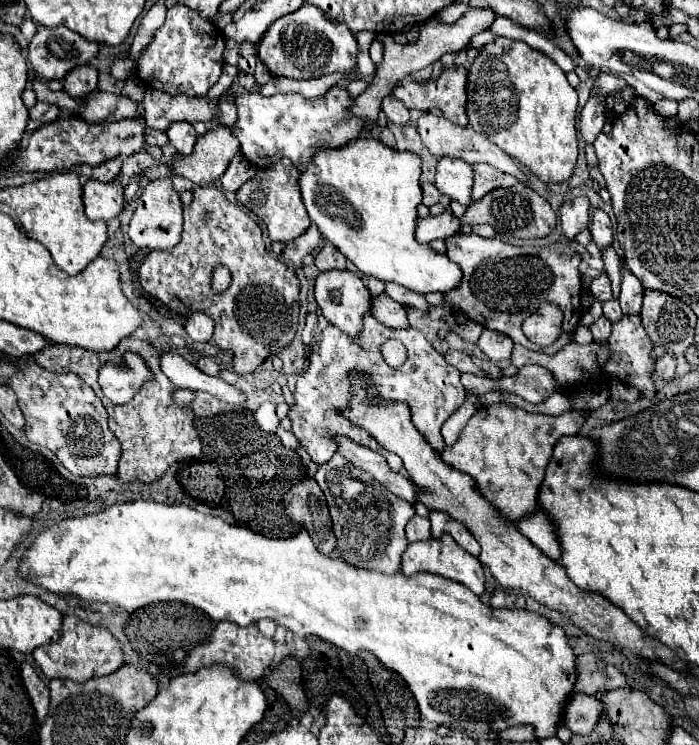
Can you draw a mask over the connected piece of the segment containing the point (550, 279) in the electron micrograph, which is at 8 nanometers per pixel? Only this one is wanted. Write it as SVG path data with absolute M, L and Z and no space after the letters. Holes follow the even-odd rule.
M461 232L445 238L445 246L447 246L449 260L459 264L463 272L463 280L459 288L453 288L451 292L443 294L441 306L429 306L427 314L433 320L445 322L447 316L463 314L465 318L477 322L479 326L501 332L509 336L513 342L543 354L555 354L573 342L573 332L583 316L583 306L581 306L583 284L577 270L581 256L577 252L573 252L569 246L563 244L545 246L545 248L511 246L501 242L499 238L481 238L477 234L461 234ZM573 294L575 294L575 312L573 312ZM543 300L555 302L565 314L563 336L549 348L541 348L533 344L531 340L527 340L527 336L523 336L521 330L523 320L531 312L535 312Z

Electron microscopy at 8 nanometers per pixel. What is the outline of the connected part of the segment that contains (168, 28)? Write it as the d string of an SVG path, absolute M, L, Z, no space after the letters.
M175 4L169 8L165 24L155 32L151 44L141 54L137 62L137 78L149 88L169 94L205 96L221 76L223 48L225 36L211 20L203 20L195 10Z

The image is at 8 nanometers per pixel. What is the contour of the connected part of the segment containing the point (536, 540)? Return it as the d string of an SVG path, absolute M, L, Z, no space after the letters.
M535 512L533 516L527 516L523 520L519 520L519 524L515 524L521 534L525 534L543 554L551 556L553 560L559 560L559 542L557 542L557 536L555 536L555 530L553 526L547 522L547 518L543 516L543 512Z

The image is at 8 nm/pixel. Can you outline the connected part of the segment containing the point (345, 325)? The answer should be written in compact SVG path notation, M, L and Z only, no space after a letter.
M329 270L329 272L321 272L315 280L315 300L321 308L321 314L331 324L341 328L345 334L355 336L361 330L361 316L369 310L371 294L357 274L349 270Z

